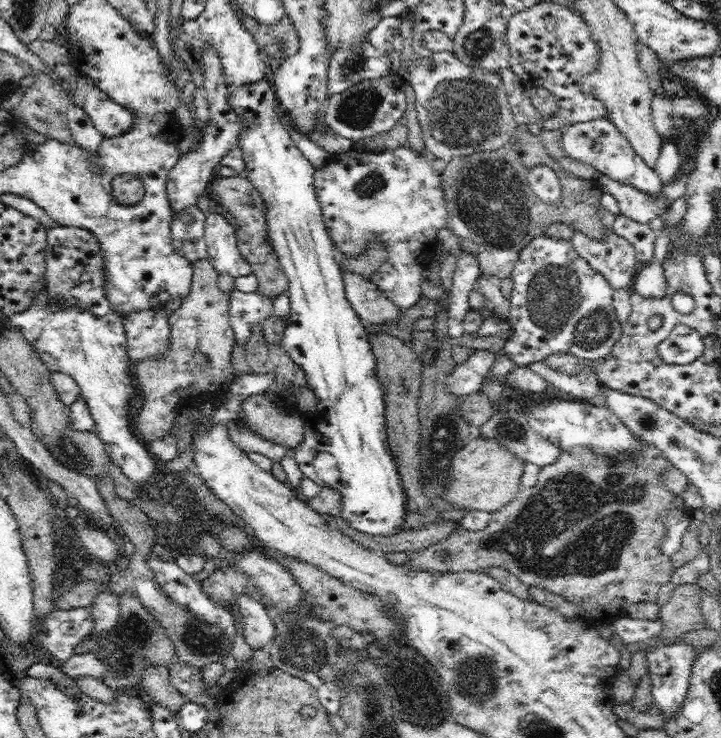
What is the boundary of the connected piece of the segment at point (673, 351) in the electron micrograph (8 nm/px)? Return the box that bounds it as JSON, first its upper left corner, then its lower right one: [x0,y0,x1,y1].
[657,324,705,365]

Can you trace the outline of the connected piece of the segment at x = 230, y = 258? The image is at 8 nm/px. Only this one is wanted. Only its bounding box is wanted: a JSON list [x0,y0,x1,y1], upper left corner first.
[205,210,252,278]

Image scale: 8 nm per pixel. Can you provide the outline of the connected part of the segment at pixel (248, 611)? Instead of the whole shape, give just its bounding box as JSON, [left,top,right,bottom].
[236,593,275,650]

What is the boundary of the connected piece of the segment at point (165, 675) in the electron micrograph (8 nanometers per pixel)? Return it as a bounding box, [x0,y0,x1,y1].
[140,663,190,716]

